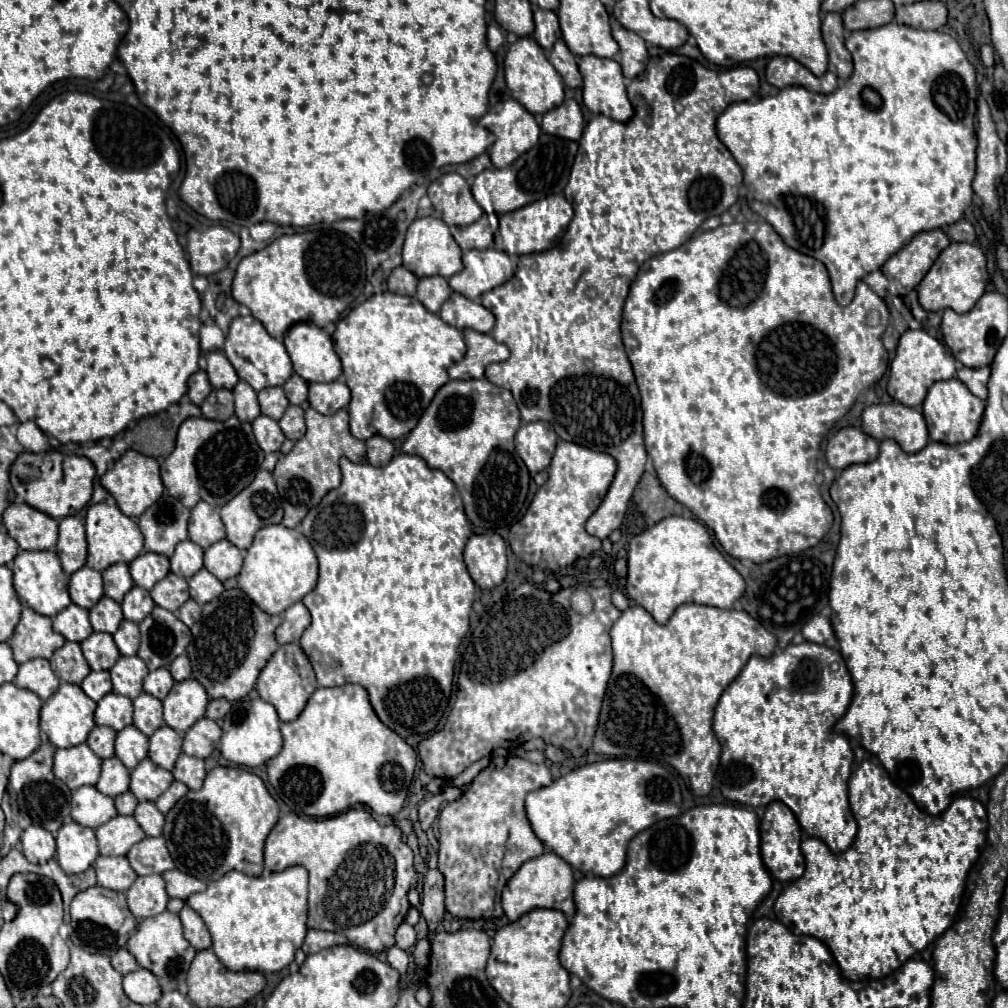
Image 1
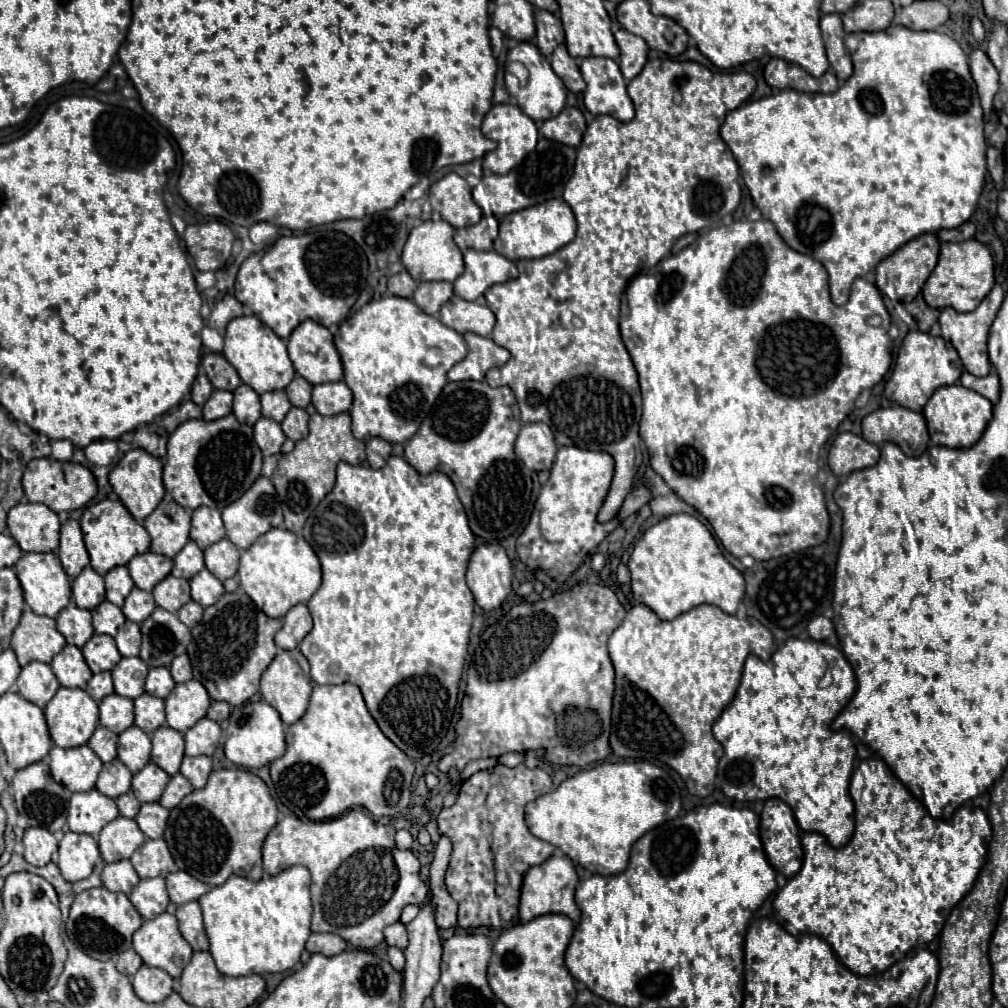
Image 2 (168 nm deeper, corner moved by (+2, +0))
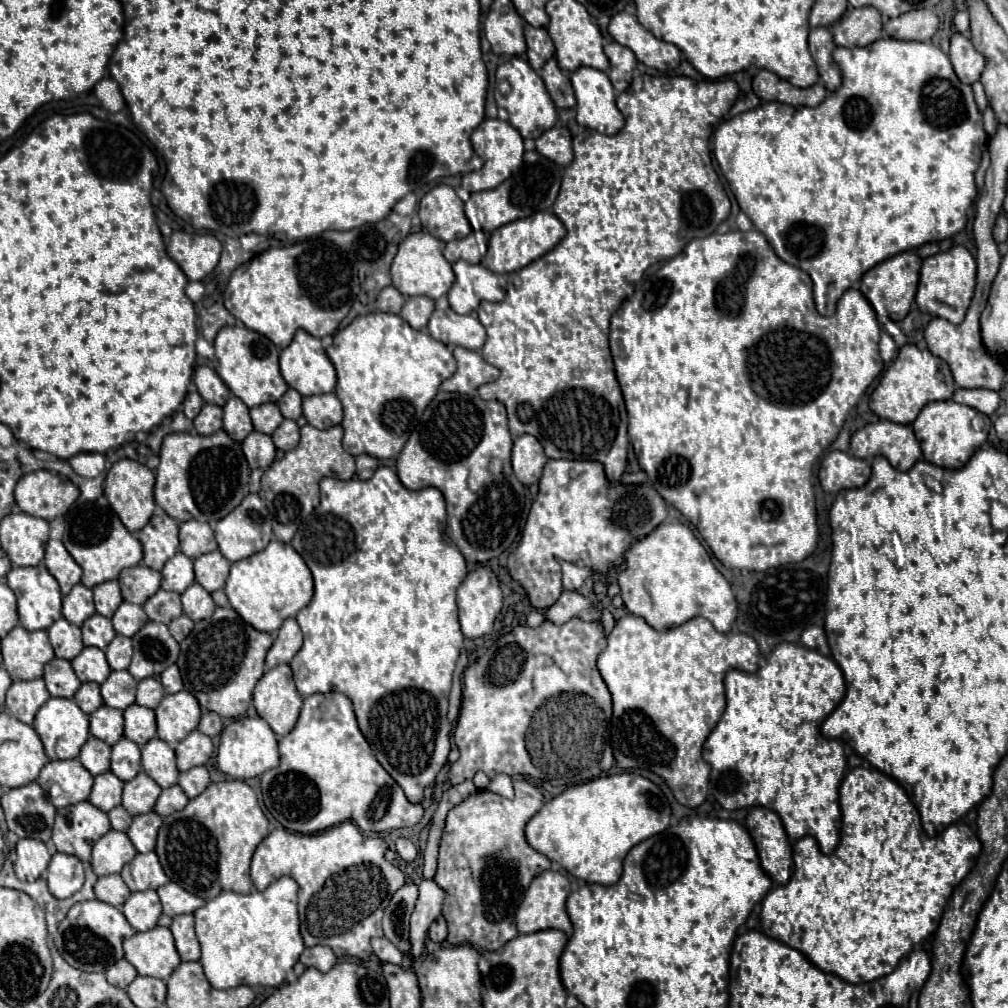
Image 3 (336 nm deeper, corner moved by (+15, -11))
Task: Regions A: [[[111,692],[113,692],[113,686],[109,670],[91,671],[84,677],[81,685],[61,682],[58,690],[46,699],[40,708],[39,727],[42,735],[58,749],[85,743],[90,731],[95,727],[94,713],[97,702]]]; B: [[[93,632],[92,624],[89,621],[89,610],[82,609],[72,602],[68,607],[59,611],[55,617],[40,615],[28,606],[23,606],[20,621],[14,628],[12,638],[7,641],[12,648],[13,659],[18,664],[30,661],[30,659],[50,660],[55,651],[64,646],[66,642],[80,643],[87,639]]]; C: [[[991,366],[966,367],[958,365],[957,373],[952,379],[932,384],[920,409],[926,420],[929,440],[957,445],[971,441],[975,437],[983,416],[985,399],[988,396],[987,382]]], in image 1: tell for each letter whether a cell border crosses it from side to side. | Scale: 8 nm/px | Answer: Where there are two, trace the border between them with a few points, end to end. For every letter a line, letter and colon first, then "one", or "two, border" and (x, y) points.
A: two, border (80, 685), (83, 692), (96, 702)
B: two, border (52, 618), (52, 626), (67, 641)
C: two, border (956, 375), (971, 392), (984, 400)

